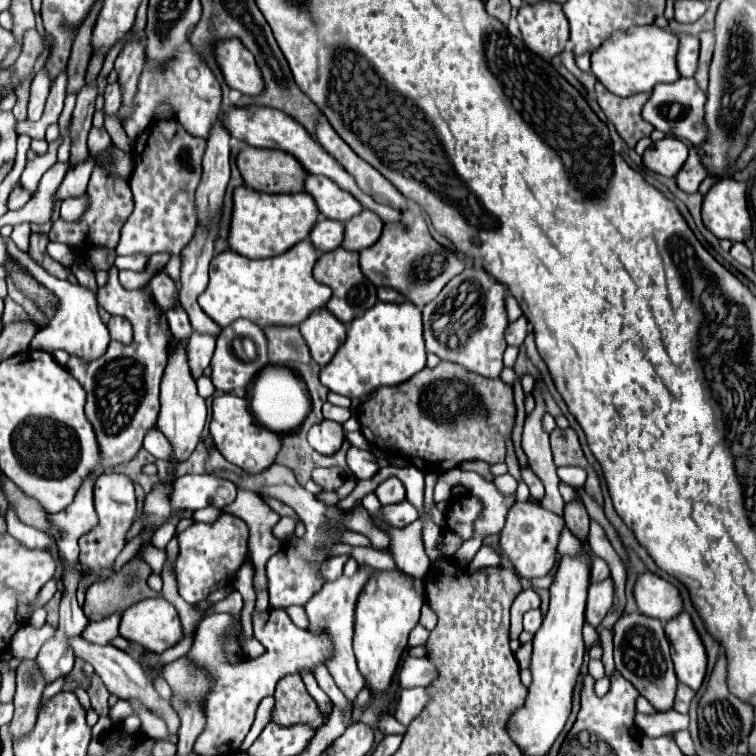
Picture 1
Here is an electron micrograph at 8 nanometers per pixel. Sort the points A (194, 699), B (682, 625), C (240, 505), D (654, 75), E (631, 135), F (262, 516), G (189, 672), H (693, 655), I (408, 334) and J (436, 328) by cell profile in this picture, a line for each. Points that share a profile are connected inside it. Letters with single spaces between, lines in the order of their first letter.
A G
B H
C F
D
E
I
J

